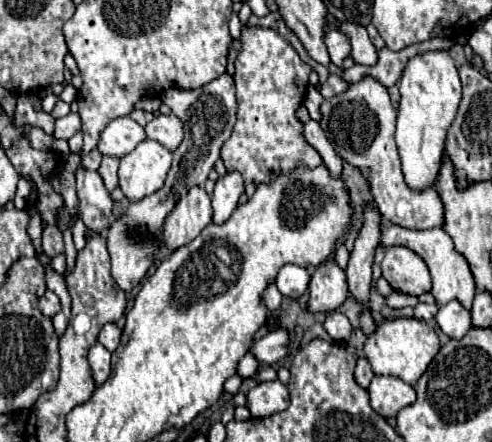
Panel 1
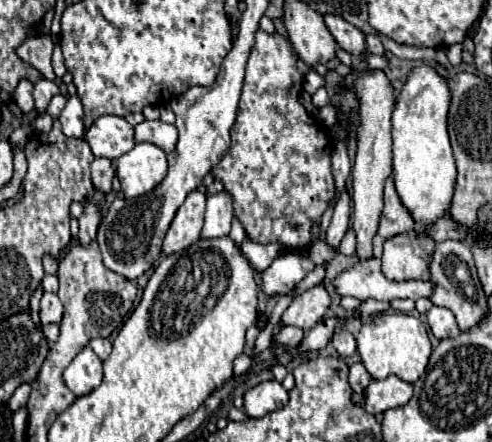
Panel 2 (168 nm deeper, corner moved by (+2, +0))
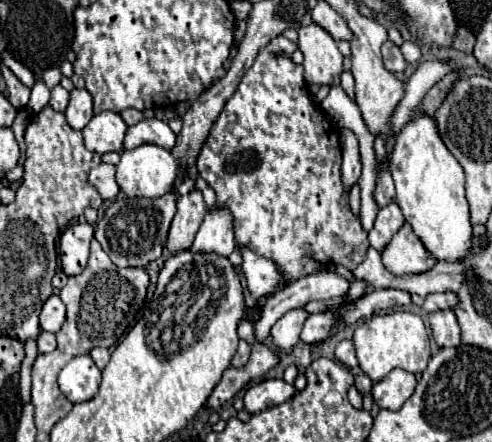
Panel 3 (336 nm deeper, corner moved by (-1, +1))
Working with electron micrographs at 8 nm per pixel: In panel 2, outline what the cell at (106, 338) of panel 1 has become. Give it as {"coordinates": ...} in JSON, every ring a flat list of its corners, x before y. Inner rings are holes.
{"coordinates":[[97,337,97,339,93,339,93,341,89,343,89,347,95,351,95,355,97,355,101,361,105,361,105,359,109,357,109,353,111,353,111,341,109,341,109,339]]}

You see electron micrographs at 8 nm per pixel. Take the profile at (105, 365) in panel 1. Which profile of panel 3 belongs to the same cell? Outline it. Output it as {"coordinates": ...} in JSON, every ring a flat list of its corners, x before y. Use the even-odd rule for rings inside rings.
{"coordinates":[[82,354,70,360,58,376,58,386,70,402,90,400,92,396,96,396,100,382,102,374,90,354]]}

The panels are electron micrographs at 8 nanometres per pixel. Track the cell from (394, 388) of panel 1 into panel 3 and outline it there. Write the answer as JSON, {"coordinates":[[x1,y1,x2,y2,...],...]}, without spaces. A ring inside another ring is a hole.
{"coordinates":[[396,368,384,380,374,384,372,396,378,404,378,408,398,410,414,394,414,388,416,388,414,374]]}

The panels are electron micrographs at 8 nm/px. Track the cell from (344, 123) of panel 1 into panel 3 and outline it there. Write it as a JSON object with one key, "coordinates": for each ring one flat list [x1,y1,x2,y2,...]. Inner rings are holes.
{"coordinates":[[392,200,388,206,378,210,374,228,368,234,370,246,376,248,378,252,382,252,386,248,386,244,390,242,390,238,404,226,404,216,400,212,400,206,396,204,396,200]]}

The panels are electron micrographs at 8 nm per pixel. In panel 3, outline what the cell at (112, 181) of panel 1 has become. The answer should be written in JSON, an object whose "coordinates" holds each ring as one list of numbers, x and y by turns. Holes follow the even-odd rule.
{"coordinates":[[98,164,90,170,88,182,100,192,104,200,114,200,116,194,120,192,120,186,116,182,116,168,112,164]]}

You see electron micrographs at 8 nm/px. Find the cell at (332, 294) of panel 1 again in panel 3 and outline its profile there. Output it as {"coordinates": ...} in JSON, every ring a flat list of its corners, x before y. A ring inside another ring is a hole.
{"coordinates":[[296,308,292,312,286,312,270,330,274,346,278,346,282,352,290,352,298,342,298,334,308,316,310,312,306,308]]}

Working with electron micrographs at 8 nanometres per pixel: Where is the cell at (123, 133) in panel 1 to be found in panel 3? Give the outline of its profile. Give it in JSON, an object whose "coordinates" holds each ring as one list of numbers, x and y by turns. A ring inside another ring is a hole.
{"coordinates":[[102,112,96,114,86,128,82,130,84,134,84,144,88,150,106,154,106,152,122,152,124,150,124,134,126,134,126,124,120,114,116,112]]}

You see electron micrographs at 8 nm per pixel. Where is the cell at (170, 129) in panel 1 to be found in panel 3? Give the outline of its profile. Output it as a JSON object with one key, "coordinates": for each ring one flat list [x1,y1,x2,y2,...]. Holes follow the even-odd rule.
{"coordinates":[[146,118,134,126,128,128,124,148,136,148,140,144,156,144,166,150,172,150,176,144,176,134,170,130,170,126,158,118]]}

